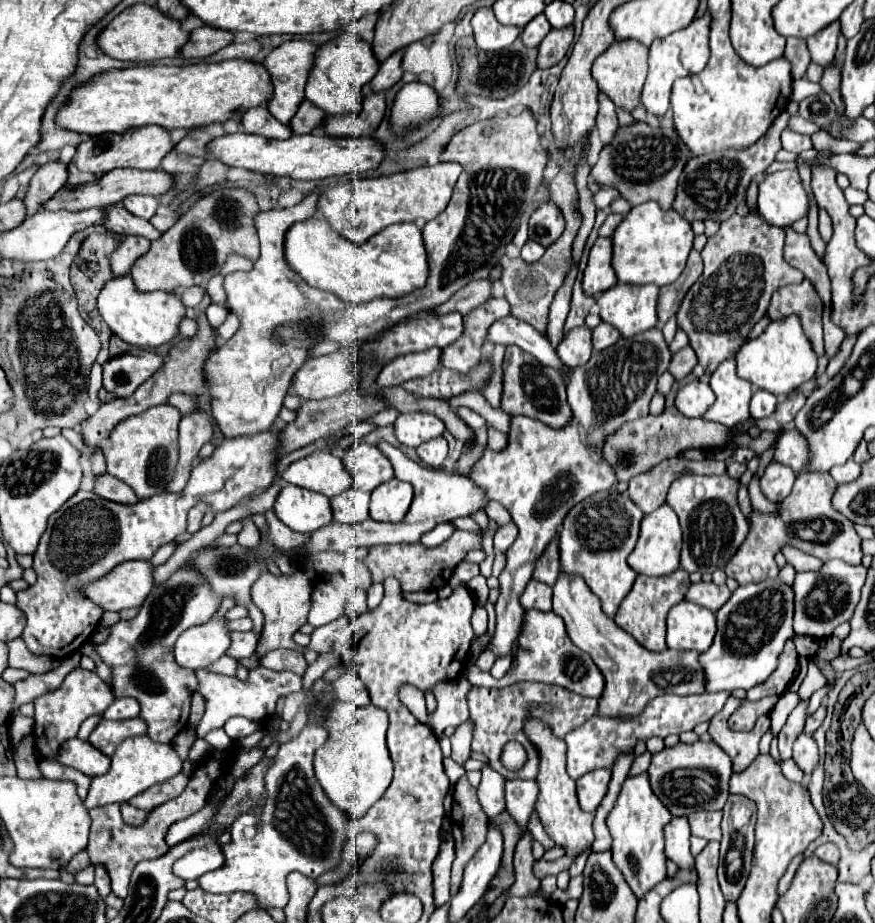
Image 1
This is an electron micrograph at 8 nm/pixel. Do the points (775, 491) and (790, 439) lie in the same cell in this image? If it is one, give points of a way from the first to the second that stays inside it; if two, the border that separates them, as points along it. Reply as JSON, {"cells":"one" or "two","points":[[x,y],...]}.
{"cells":"two","points":[[772,461],[782,464],[784,465],[784,467],[792,468],[797,474]]}

